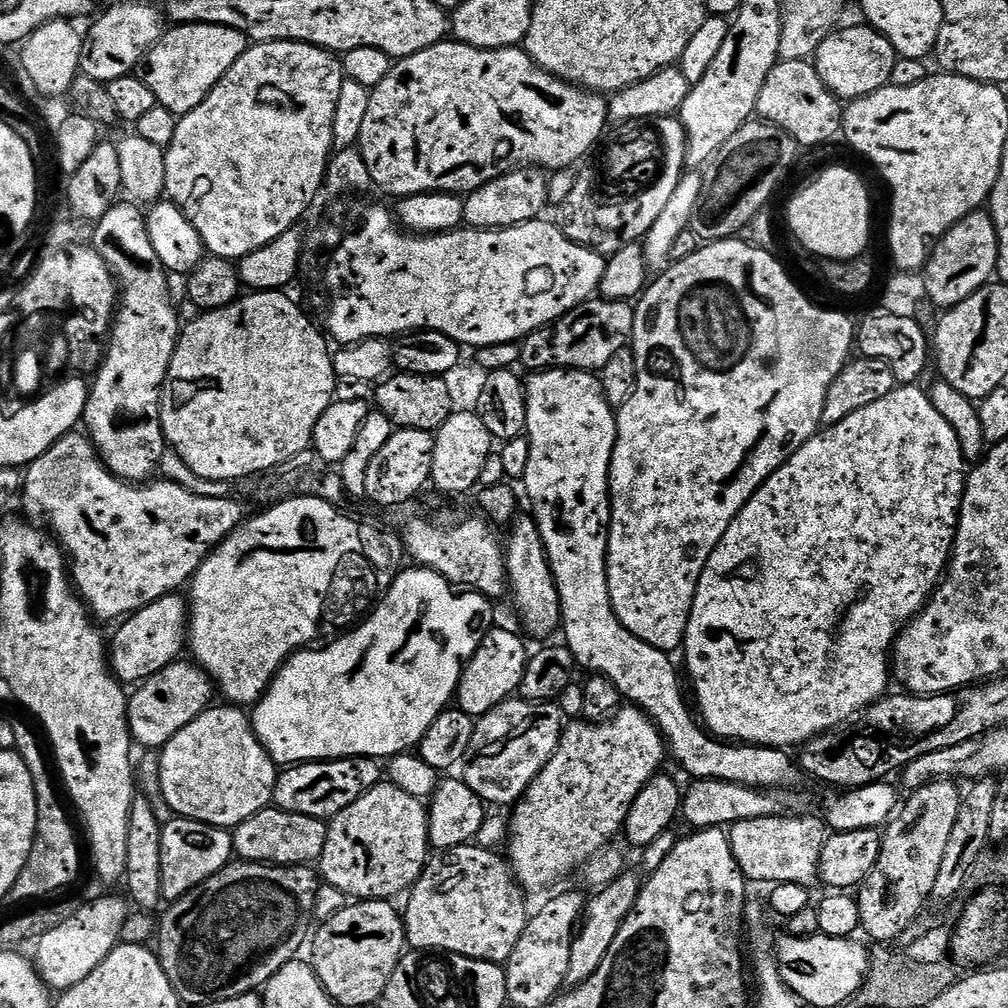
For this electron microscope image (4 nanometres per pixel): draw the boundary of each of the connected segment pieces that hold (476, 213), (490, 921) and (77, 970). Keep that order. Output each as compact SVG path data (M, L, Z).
M516 166L503 176L495 176L486 186L467 193L464 201L464 224L469 228L493 232L496 228L513 228L537 219L548 203L549 177L539 168Z
M475 842L459 844L453 848L437 851L424 866L424 873L416 879L407 893L408 909L403 909L404 938L407 947L425 954L453 952L466 958L485 960L491 964L507 965L522 930L530 919L528 904L524 901L525 889L521 887L511 867L499 851L482 848Z
M104 896L101 900L90 901L89 904L81 903L75 914L62 922L62 926L54 926L54 930L42 934L35 941L36 971L49 989L61 993L70 986L78 986L78 982L92 974L116 949L116 945L121 943L122 926L130 911L129 901L121 896Z

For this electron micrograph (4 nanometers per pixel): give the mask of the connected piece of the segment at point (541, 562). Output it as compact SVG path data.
M526 514L522 516L511 523L512 530L504 546L506 575L511 595L514 594L514 604L519 609L520 620L527 634L542 642L545 641L542 639L559 631L560 599L535 519Z

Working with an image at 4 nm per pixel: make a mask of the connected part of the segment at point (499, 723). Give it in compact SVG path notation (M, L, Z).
M509 698L501 702L494 710L476 720L474 738L470 738L470 747L466 749L462 765L462 779L474 794L478 794L485 805L515 805L524 795L525 790L534 782L536 775L546 766L546 762L554 753L560 741L560 734L566 727L565 717L556 702L541 702L523 698Z

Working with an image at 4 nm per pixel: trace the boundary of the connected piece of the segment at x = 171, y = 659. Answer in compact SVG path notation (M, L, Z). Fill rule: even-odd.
M180 594L163 596L142 610L133 612L110 636L108 663L113 676L125 686L136 686L158 674L166 666L177 663L180 651L185 651L188 635L189 609ZM124 624L124 625L123 625ZM132 684L132 685L131 685Z

